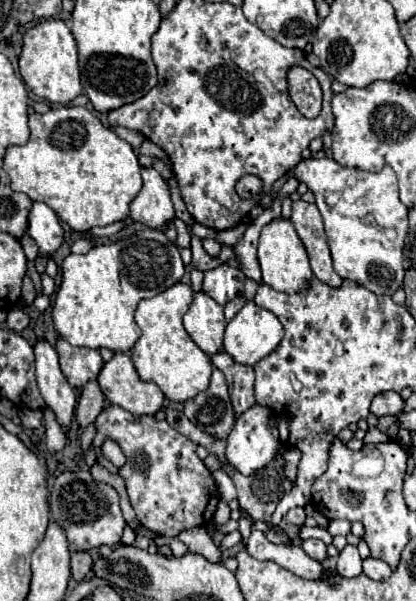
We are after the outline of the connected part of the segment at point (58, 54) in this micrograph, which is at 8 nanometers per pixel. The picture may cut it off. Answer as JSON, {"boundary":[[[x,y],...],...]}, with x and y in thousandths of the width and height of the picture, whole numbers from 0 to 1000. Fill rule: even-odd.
{"boundary":[[[123,30],[79,47],[55,60],[55,87],[46,93],[46,120],[60,140],[94,160],[132,173],[166,173],[195,156],[190,110],[185,110],[185,77],[171,50],[151,33]]]}

